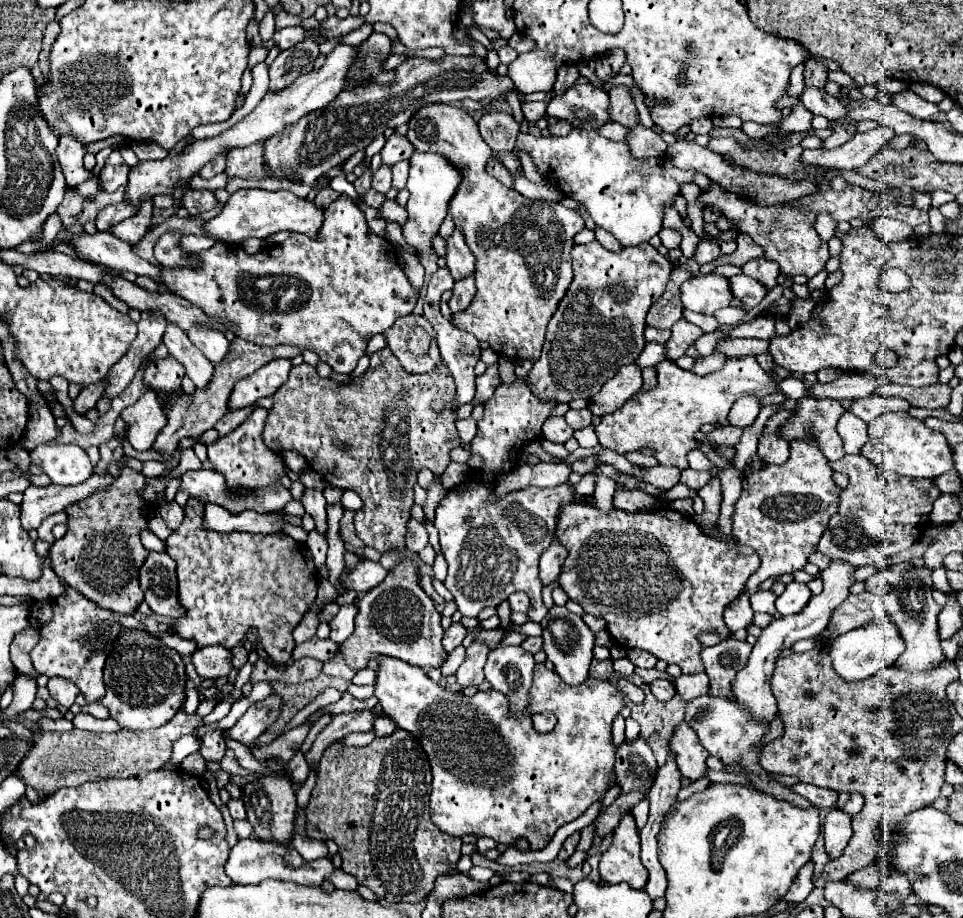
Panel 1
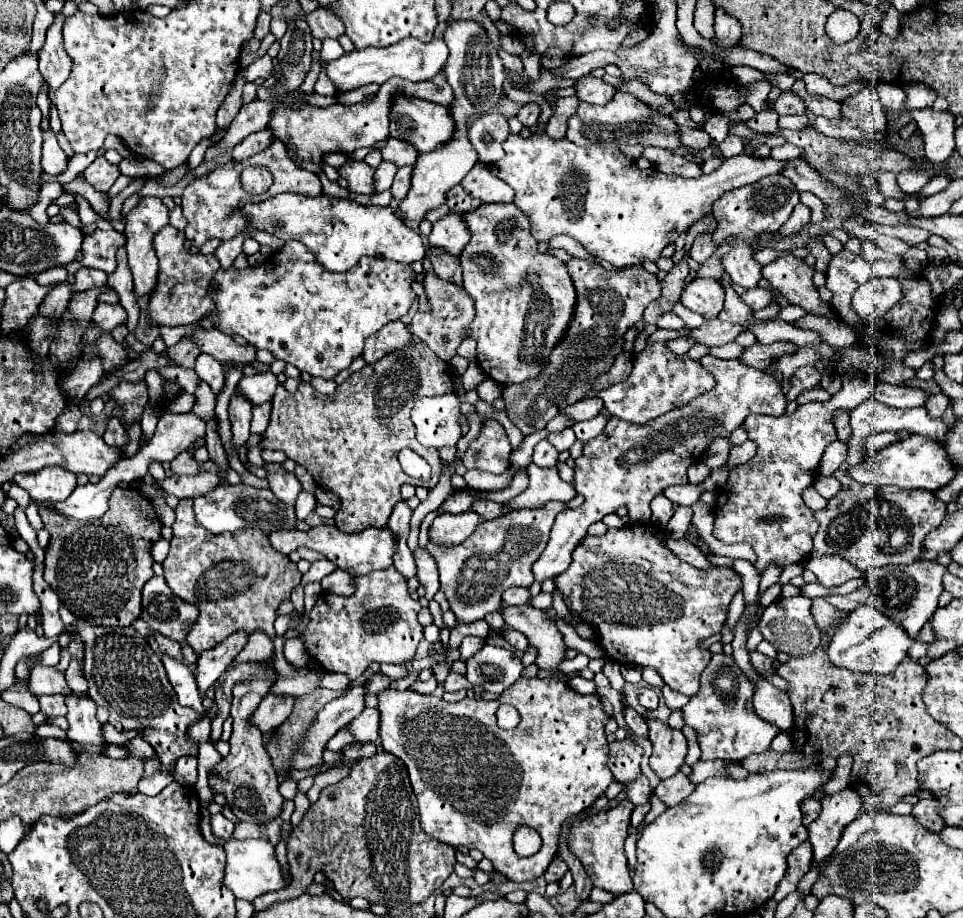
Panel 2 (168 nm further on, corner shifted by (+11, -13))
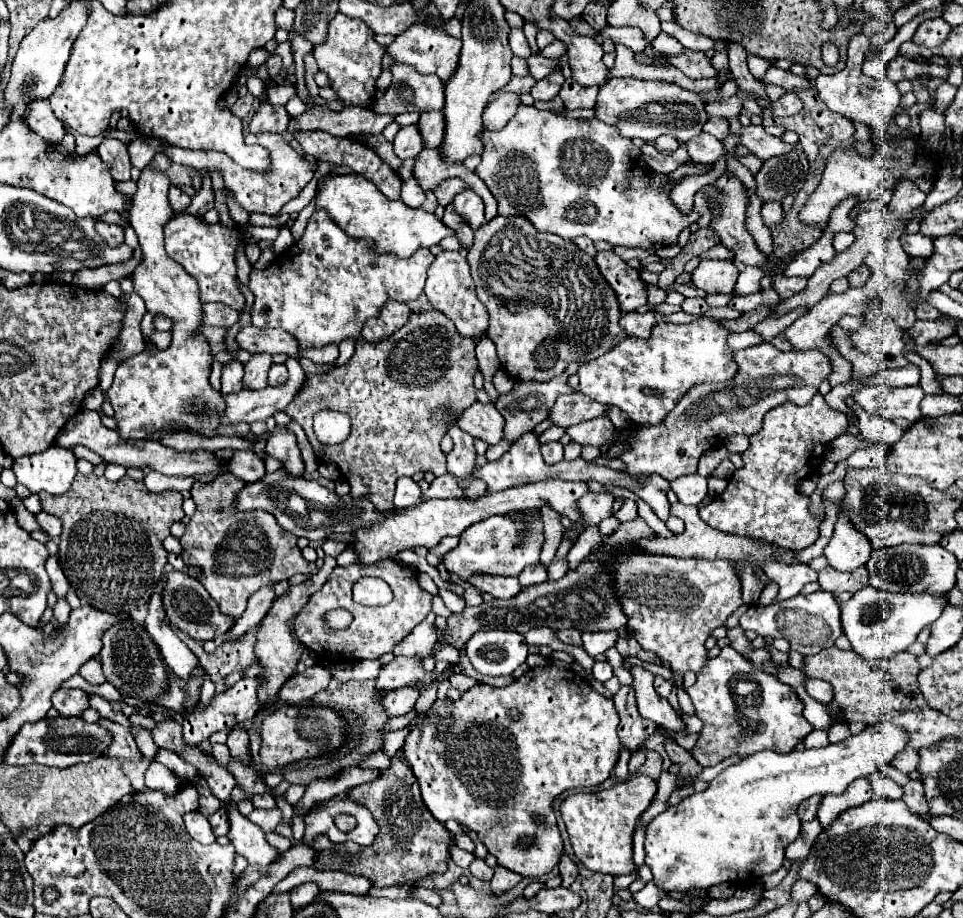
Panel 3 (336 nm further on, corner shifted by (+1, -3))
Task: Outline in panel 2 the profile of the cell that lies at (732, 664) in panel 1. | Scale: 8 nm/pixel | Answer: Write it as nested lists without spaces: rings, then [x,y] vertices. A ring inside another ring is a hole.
[[[715,653],[701,675],[699,693],[695,693],[691,701],[683,707],[685,723],[689,723],[699,735],[699,747],[703,751],[701,759],[741,761],[753,753],[763,753],[769,749],[779,729],[755,715],[751,697],[753,683],[741,673],[733,657],[725,653]]]

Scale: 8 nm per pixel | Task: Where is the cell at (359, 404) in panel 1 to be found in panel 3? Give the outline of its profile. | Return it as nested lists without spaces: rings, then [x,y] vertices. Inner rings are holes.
[[[437,309],[411,313],[409,321],[399,327],[399,331],[391,333],[387,339],[381,339],[379,343],[371,343],[363,337],[357,339],[355,355],[341,367],[333,369],[327,375],[309,375],[301,393],[289,403],[285,413],[297,421],[311,447],[315,449],[315,455],[319,461],[329,461],[339,467],[341,475],[351,485],[351,495],[361,497],[369,495],[369,499],[377,505],[381,511],[393,509],[393,493],[395,493],[395,481],[403,475],[411,477],[417,471],[433,471],[435,475],[447,473],[445,465],[445,453],[439,449],[441,439],[447,434],[445,423],[431,423],[431,413],[445,403],[459,406],[446,406],[452,409],[453,415],[460,415],[467,407],[477,401],[477,393],[473,387],[473,377],[477,373],[477,357],[475,357],[475,341],[473,337],[459,335],[455,323],[447,319]],[[331,409],[341,411],[351,417],[351,435],[339,443],[339,445],[325,445],[317,441],[313,433],[313,415],[317,411]]]

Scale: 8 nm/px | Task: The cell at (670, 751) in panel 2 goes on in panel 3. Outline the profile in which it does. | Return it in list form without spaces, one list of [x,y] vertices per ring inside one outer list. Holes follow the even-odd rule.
[[[633,665],[629,671],[633,675],[633,689],[635,689],[639,713],[645,719],[649,719],[669,731],[683,733],[683,721],[681,721],[679,713],[669,705],[667,699],[659,697],[659,693],[655,691],[653,673],[649,673],[647,669],[643,669],[639,665]]]

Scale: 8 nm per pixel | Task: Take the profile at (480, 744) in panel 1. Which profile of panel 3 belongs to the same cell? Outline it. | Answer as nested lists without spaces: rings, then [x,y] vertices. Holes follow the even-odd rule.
[[[547,665],[547,667],[533,667],[529,671],[525,671],[519,679],[515,679],[511,685],[507,687],[501,687],[501,689],[495,689],[491,685],[475,685],[473,689],[469,689],[467,693],[463,693],[463,697],[459,701],[451,701],[451,699],[443,699],[443,701],[435,701],[435,705],[431,707],[431,711],[427,715],[417,715],[415,721],[413,721],[413,733],[409,733],[409,737],[405,739],[405,759],[413,771],[413,775],[417,777],[417,783],[419,783],[419,789],[421,789],[421,799],[425,803],[425,807],[431,811],[431,815],[439,821],[439,823],[445,823],[447,819],[455,819],[457,823],[463,823],[467,825],[469,829],[477,831],[479,839],[487,845],[489,853],[497,857],[497,863],[513,873],[519,873],[523,877],[543,877],[547,873],[551,873],[551,869],[559,863],[561,855],[563,855],[563,841],[561,841],[561,835],[559,835],[559,829],[557,829],[557,823],[555,823],[555,815],[553,815],[553,799],[557,795],[561,795],[563,791],[567,789],[573,789],[573,787],[595,787],[599,783],[603,783],[609,773],[613,771],[617,759],[619,759],[619,737],[617,737],[617,725],[619,725],[619,715],[615,711],[615,705],[611,699],[605,699],[603,695],[599,695],[597,691],[591,689],[591,685],[579,677],[575,671],[571,669],[559,669],[559,667],[553,667],[553,665]],[[509,707],[517,707],[521,711],[521,719],[513,721],[507,711]],[[533,815],[539,815],[543,817],[543,823],[537,823],[533,819]],[[521,835],[531,835],[535,837],[535,843],[529,845],[529,849],[525,847],[519,847],[517,841]]]

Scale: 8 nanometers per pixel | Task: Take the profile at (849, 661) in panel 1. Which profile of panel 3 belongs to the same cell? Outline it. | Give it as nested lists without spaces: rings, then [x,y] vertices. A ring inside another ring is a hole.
[[[871,585],[853,593],[853,597],[841,603],[841,623],[853,651],[865,659],[881,659],[901,653],[915,641],[919,631],[931,625],[947,605],[947,595],[931,593],[889,593]]]

